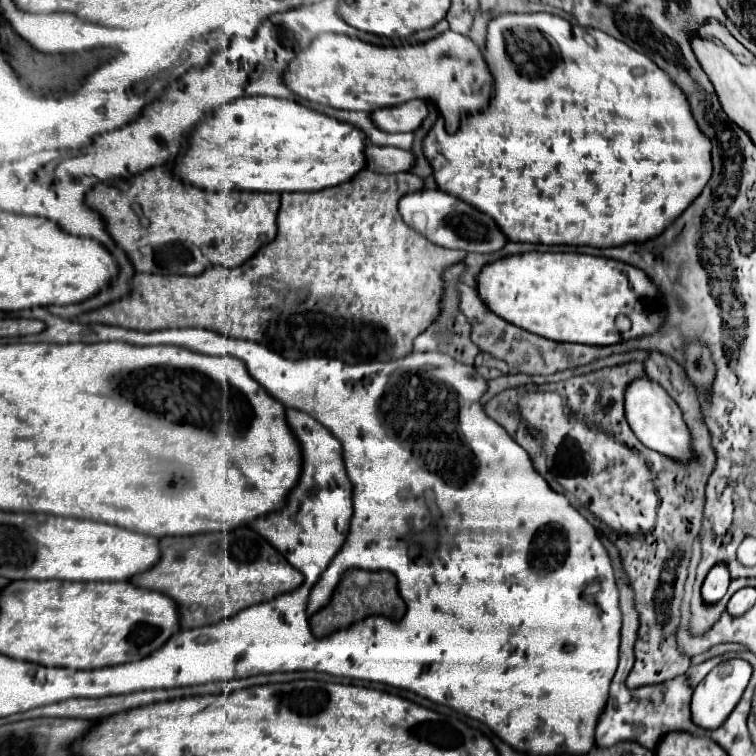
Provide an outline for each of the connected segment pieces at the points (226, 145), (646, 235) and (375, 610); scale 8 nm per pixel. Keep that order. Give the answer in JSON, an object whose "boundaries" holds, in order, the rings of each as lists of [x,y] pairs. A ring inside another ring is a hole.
{"boundaries":[[[[241,97],[219,107],[193,131],[185,155],[173,159],[173,177],[205,191],[319,191],[349,181],[365,167],[365,135],[295,101]]],[[[503,13],[489,23],[487,43],[483,47],[483,57],[493,75],[493,95],[483,111],[473,115],[463,115],[459,129],[453,135],[447,135],[444,118],[439,119],[423,142],[423,152],[433,167],[433,179],[439,189],[445,193],[465,199],[465,203],[493,215],[501,231],[509,235],[509,241],[523,243],[545,243],[545,245],[591,245],[591,247],[615,247],[629,241],[645,241],[661,233],[675,217],[679,217],[687,205],[701,193],[705,183],[711,177],[711,149],[709,139],[699,131],[689,103],[679,87],[673,85],[669,75],[661,71],[649,57],[637,53],[629,45],[613,39],[611,35],[597,29],[573,27],[567,19],[555,17],[549,13]],[[585,35],[591,35],[595,43],[587,43]]],[[[349,569],[343,573],[339,585],[335,587],[331,601],[309,617],[309,625],[315,637],[325,637],[337,629],[343,629],[367,615],[389,615],[389,619],[399,621],[405,613],[405,603],[397,589],[397,577],[391,571],[365,571]]]]}

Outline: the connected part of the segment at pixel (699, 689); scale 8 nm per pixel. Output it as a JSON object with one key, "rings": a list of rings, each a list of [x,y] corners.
{"rings":[[[729,659],[719,663],[693,691],[693,701],[691,701],[691,715],[693,715],[693,723],[701,729],[715,729],[719,727],[729,713],[733,711],[733,707],[739,703],[743,689],[747,687],[751,679],[751,665],[743,659]]]}

